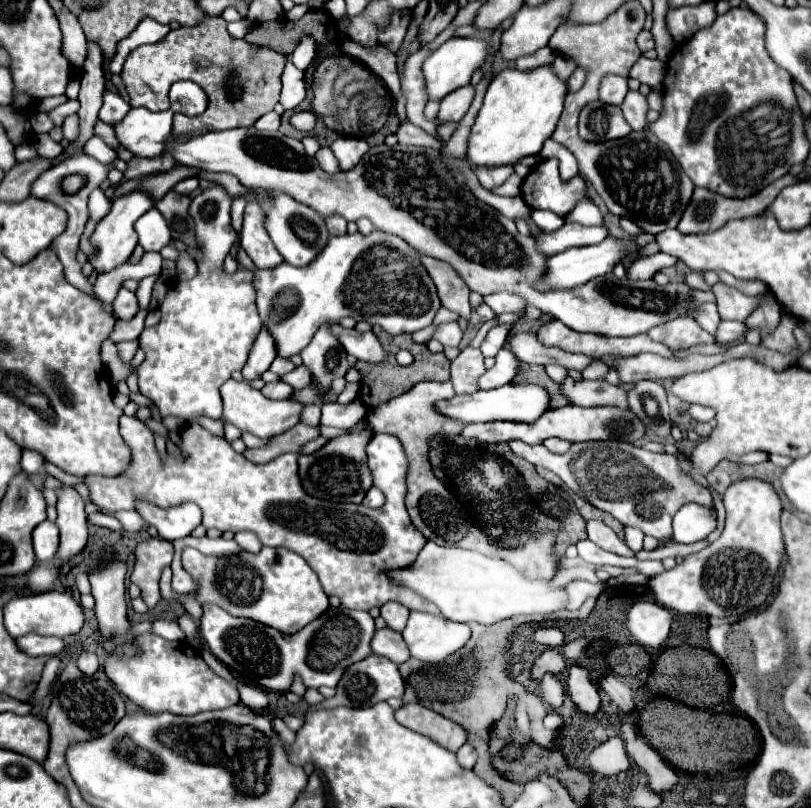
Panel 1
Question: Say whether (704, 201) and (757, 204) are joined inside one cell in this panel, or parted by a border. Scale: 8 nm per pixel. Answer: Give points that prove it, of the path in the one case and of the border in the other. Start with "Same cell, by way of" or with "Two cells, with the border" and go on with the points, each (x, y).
Same cell, by way of (730, 205)

